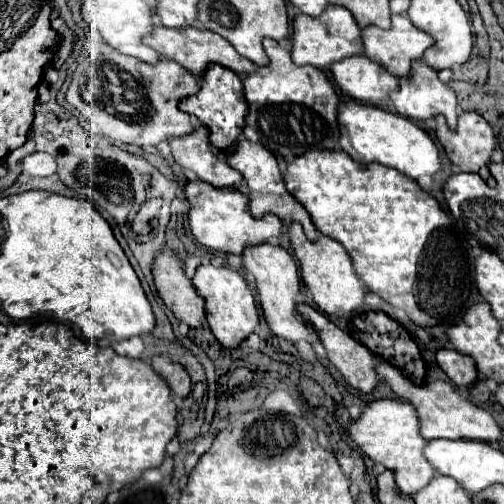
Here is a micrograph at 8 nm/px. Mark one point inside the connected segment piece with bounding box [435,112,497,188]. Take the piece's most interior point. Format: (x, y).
(470, 147)

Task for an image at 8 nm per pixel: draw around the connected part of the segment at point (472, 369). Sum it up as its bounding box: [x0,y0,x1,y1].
[435,348,477,386]

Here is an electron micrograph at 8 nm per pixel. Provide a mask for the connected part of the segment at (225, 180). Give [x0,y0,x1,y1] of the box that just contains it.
[169,124,243,188]

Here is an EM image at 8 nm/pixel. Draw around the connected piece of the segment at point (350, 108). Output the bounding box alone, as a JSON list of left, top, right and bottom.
[339,102,441,180]

